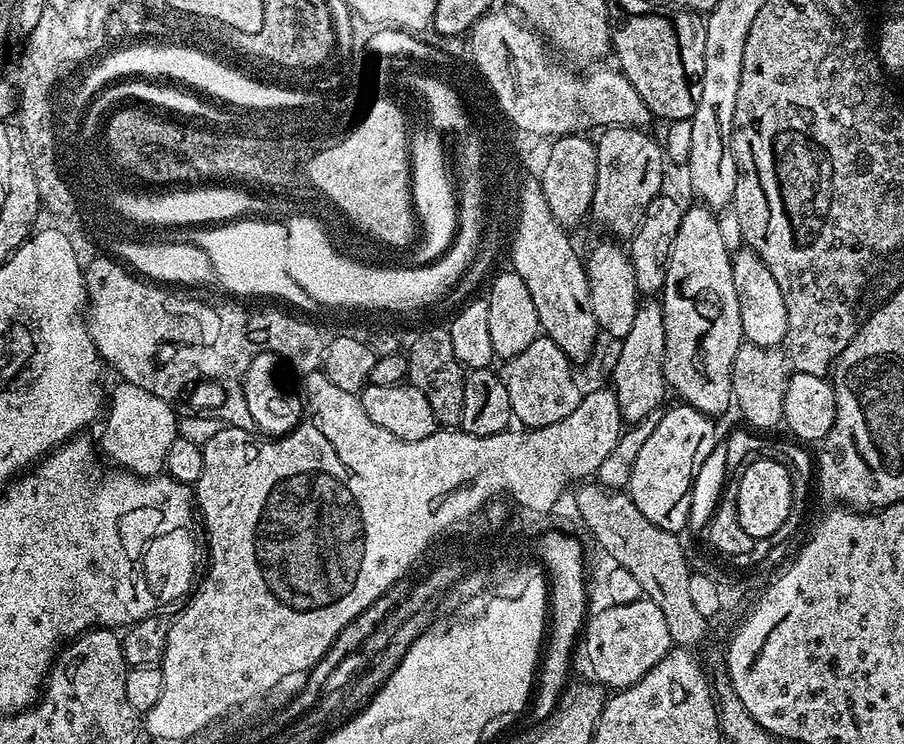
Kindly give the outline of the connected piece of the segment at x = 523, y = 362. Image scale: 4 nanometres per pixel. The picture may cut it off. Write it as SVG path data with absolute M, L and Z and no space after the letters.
M539 335L526 350L514 354L503 361L502 375L506 394L510 394L512 415L521 420L523 427L535 430L542 426L554 426L554 422L562 422L562 418L570 418L574 410L578 410L582 399L582 388L576 385L572 377L574 365L568 355L546 335Z

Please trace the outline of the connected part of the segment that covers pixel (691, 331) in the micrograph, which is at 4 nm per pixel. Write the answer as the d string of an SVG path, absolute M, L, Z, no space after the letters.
M695 206L696 208L685 207L684 217L678 226L678 232L674 234L674 242L670 246L668 255L668 265L666 266L666 278L662 289L662 303L664 306L664 325L666 326L666 346L664 347L664 378L669 389L672 388L680 395L679 399L692 408L697 408L699 412L704 412L713 418L720 418L720 415L734 404L732 394L732 367L734 358L738 354L740 345L745 343L743 334L742 320L739 317L738 297L734 292L734 281L732 270L732 257L722 243L722 234L718 230L716 221L717 213L707 206Z

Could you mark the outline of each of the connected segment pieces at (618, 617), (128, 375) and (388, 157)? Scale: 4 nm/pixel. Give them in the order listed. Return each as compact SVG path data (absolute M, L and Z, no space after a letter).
M641 598L625 604L608 604L610 610L592 621L588 630L588 653L596 667L597 685L605 684L608 690L619 690L634 686L662 658L671 652L674 643L667 629L662 610L650 599Z
M97 255L97 260L87 261L84 268L84 285L88 288L86 319L88 333L96 347L101 361L120 375L126 384L146 384L142 370L146 370L146 352L155 353L160 344L173 346L194 346L196 364L205 379L226 380L230 374L241 376L248 366L248 356L240 354L238 346L246 344L246 354L254 352L254 344L242 340L242 330L212 330L211 303L200 301L176 290L149 282L129 270L121 261L107 255Z
M377 104L367 123L347 144L313 160L311 174L325 190L323 199L337 204L345 218L377 245L407 249L417 239L418 221L412 207L412 161L404 160L404 122L392 105Z

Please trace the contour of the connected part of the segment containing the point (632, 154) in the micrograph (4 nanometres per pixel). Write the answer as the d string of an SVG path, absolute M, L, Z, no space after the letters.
M608 126L595 141L597 180L590 209L594 218L608 232L630 238L644 217L646 206L661 195L664 184L664 152L660 144L643 128Z

